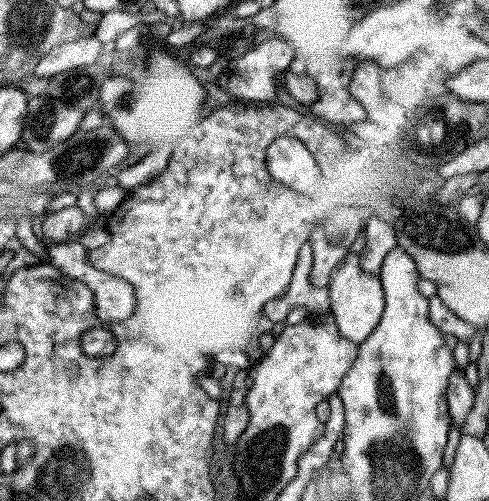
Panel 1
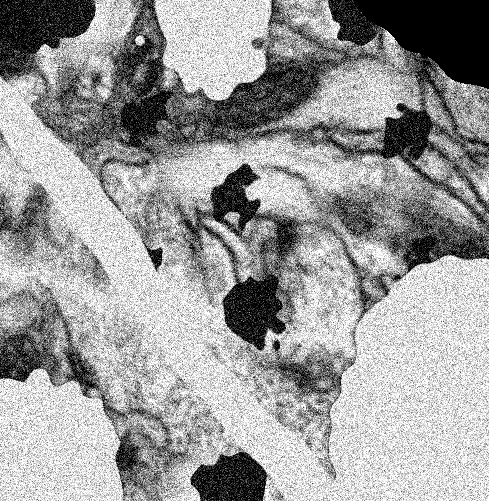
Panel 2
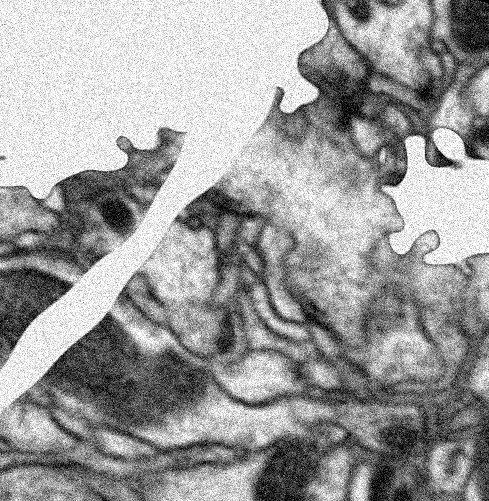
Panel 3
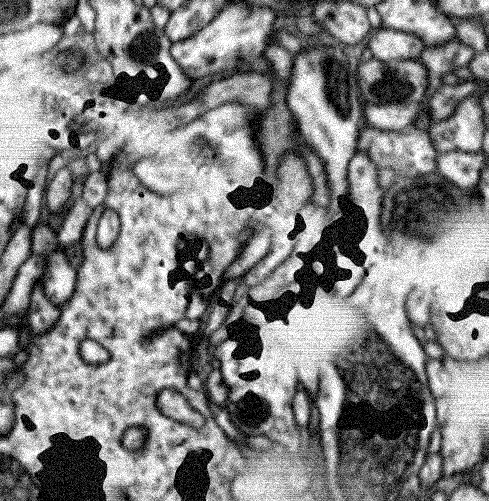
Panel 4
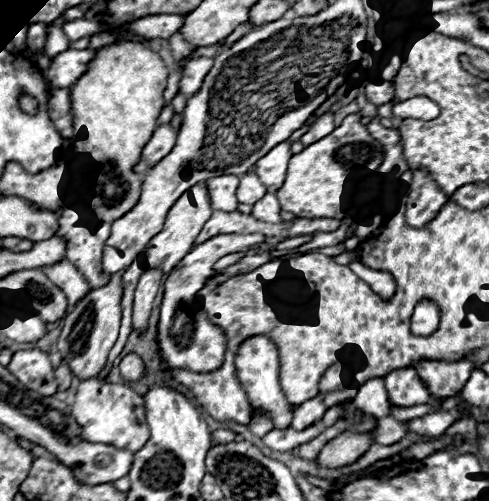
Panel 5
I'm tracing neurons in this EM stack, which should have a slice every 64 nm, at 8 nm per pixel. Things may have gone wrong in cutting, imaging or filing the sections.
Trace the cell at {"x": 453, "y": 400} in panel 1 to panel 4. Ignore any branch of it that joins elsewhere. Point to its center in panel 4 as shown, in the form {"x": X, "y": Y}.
{"x": 440, "y": 380}

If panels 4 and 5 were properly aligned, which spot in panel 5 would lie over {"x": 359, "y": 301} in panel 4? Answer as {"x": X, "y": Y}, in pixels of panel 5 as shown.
{"x": 205, "y": 167}

